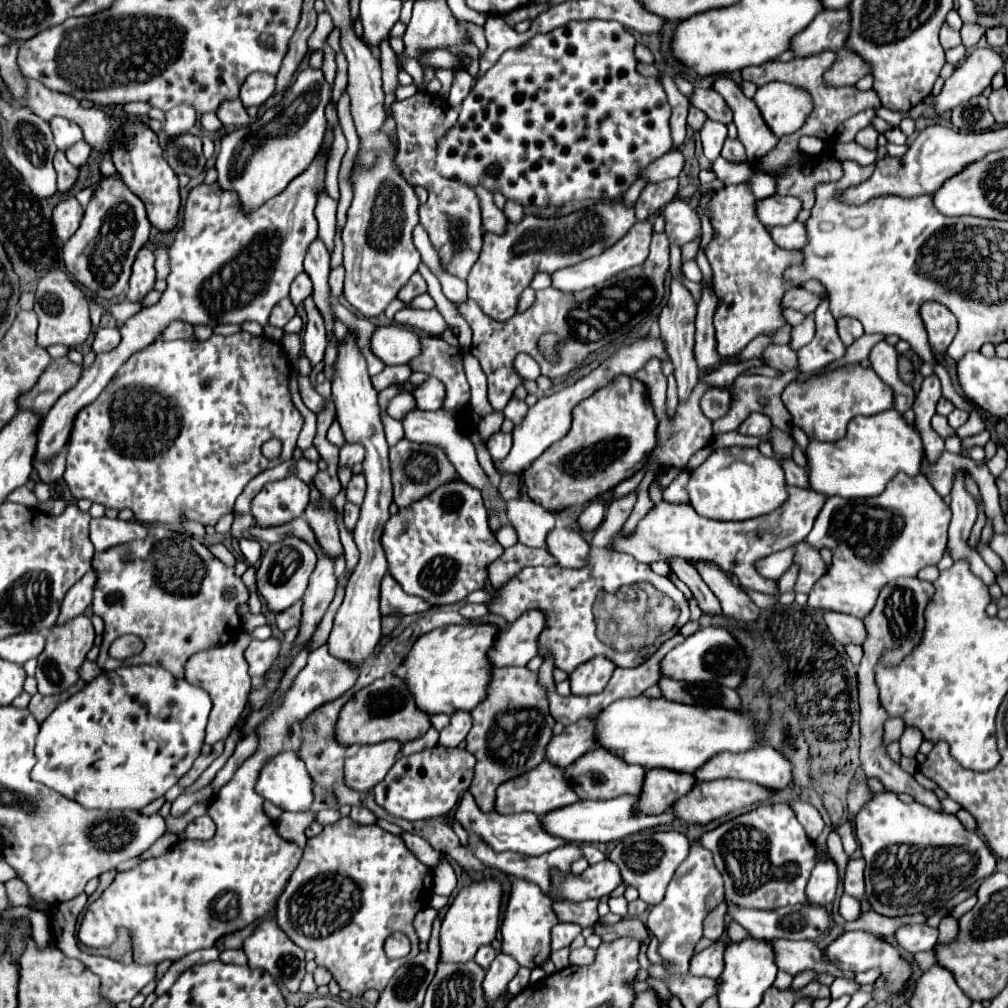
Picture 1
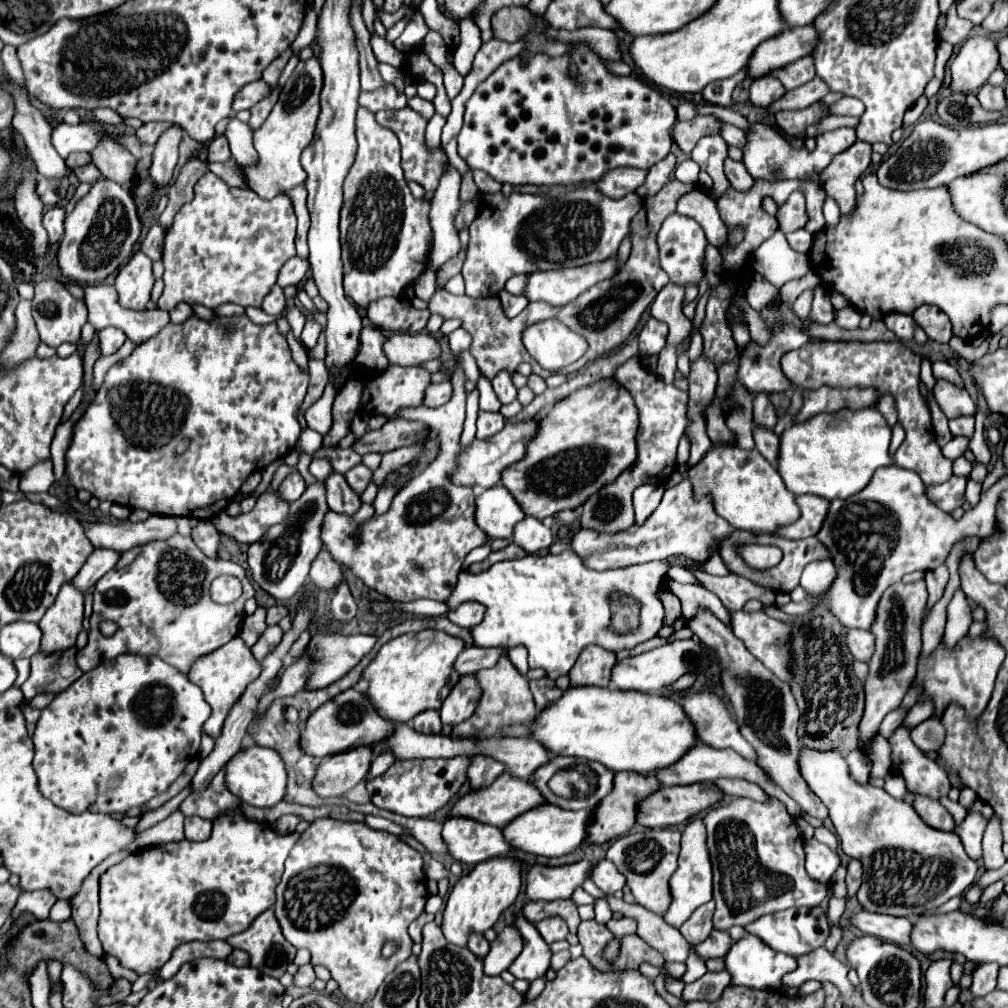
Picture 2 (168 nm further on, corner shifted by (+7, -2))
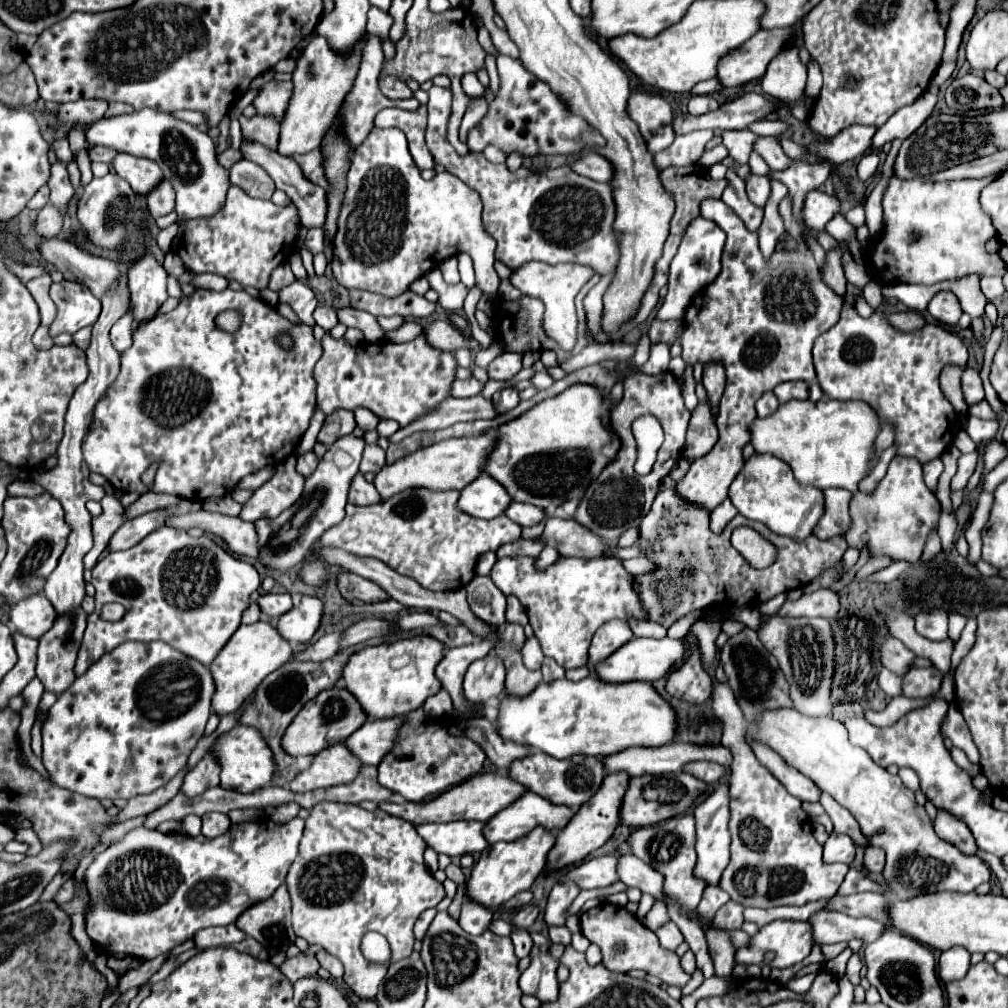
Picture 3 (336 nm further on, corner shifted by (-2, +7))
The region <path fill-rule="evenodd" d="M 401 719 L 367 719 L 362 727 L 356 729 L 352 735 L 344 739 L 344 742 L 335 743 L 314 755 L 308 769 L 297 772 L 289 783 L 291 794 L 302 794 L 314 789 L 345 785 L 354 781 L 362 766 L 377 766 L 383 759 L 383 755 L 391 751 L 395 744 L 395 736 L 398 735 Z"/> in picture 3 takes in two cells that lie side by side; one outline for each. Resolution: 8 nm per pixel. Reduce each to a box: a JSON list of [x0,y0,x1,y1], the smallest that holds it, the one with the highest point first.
[[344,719,401,766],[289,742,363,794]]

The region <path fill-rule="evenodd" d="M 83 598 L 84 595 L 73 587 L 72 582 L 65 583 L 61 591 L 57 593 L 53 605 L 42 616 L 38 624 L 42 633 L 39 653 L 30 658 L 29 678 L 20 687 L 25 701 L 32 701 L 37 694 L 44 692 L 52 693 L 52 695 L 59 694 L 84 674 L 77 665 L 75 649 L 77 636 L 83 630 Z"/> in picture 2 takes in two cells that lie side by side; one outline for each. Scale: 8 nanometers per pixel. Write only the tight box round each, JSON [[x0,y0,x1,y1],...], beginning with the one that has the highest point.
[[38,582,83,655],[20,649,83,701]]

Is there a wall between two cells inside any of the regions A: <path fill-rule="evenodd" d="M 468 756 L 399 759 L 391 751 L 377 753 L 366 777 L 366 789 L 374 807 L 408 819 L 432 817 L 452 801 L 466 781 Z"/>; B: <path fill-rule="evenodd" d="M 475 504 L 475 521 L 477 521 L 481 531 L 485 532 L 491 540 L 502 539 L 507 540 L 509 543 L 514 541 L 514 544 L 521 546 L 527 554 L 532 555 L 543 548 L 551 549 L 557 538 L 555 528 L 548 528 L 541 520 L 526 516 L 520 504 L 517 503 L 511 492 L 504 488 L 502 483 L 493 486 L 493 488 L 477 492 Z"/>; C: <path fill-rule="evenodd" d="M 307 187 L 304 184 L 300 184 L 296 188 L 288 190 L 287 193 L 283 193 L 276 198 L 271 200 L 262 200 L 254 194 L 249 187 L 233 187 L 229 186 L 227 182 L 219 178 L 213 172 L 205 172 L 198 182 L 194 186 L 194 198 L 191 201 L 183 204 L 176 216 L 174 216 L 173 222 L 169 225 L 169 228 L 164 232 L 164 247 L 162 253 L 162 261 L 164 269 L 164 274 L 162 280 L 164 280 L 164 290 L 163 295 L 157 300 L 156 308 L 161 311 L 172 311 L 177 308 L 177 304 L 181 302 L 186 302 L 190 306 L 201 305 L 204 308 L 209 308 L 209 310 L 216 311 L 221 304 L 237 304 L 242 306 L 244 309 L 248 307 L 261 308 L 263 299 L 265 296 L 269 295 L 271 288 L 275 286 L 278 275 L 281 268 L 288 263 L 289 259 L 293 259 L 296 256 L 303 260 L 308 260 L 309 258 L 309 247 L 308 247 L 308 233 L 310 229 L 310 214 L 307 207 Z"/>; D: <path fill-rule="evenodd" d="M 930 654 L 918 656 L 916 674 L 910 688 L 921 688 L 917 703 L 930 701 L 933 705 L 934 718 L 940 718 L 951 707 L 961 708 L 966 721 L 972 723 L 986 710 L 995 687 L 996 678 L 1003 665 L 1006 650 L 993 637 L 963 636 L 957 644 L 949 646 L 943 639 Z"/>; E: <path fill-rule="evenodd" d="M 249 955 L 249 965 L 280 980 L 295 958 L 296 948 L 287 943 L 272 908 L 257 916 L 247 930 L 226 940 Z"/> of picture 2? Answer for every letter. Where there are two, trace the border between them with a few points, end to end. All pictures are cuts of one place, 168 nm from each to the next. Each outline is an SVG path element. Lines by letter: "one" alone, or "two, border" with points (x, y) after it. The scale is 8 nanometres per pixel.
A: two, border (396, 762), (386, 770), (366, 779)
B: two, border (526, 516), (513, 529), (514, 540)
C: two, border (285, 194), (289, 196), (292, 202), (297, 221), (294, 240), (296, 254)
D: one
E: one

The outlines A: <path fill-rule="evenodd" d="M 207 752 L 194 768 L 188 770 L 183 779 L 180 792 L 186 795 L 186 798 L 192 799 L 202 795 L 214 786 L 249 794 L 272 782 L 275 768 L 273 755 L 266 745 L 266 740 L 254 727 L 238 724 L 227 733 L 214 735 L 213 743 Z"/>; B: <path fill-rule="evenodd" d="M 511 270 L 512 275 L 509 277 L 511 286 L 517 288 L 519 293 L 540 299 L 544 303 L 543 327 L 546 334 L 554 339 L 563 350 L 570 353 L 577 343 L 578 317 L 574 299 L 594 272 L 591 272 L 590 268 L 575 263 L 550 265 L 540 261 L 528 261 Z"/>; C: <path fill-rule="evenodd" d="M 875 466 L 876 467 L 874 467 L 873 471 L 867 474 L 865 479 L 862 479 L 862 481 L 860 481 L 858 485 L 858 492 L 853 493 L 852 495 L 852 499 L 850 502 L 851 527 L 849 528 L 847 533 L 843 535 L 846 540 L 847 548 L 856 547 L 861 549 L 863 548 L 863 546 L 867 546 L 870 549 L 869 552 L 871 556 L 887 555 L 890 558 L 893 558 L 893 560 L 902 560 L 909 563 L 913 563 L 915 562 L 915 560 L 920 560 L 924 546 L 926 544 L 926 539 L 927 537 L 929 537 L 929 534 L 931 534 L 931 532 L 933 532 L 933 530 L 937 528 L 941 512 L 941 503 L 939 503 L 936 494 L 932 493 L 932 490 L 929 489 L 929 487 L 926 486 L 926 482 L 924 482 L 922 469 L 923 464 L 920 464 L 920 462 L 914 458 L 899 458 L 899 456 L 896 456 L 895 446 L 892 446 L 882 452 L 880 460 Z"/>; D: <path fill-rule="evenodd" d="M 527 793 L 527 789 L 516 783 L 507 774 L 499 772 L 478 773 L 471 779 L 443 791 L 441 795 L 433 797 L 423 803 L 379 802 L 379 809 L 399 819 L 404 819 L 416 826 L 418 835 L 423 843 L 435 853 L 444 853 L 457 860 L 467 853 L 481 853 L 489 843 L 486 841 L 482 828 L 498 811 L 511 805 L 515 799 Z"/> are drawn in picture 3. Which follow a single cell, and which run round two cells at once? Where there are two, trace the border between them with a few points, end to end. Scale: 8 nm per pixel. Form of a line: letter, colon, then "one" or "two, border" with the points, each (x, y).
A: two, border (208, 752), (217, 763), (219, 785)
B: one
C: two, border (897, 456), (888, 464), (885, 474), (873, 491), (868, 493), (859, 491)
D: two, border (484, 824), (470, 819), (460, 819), (415, 825)

